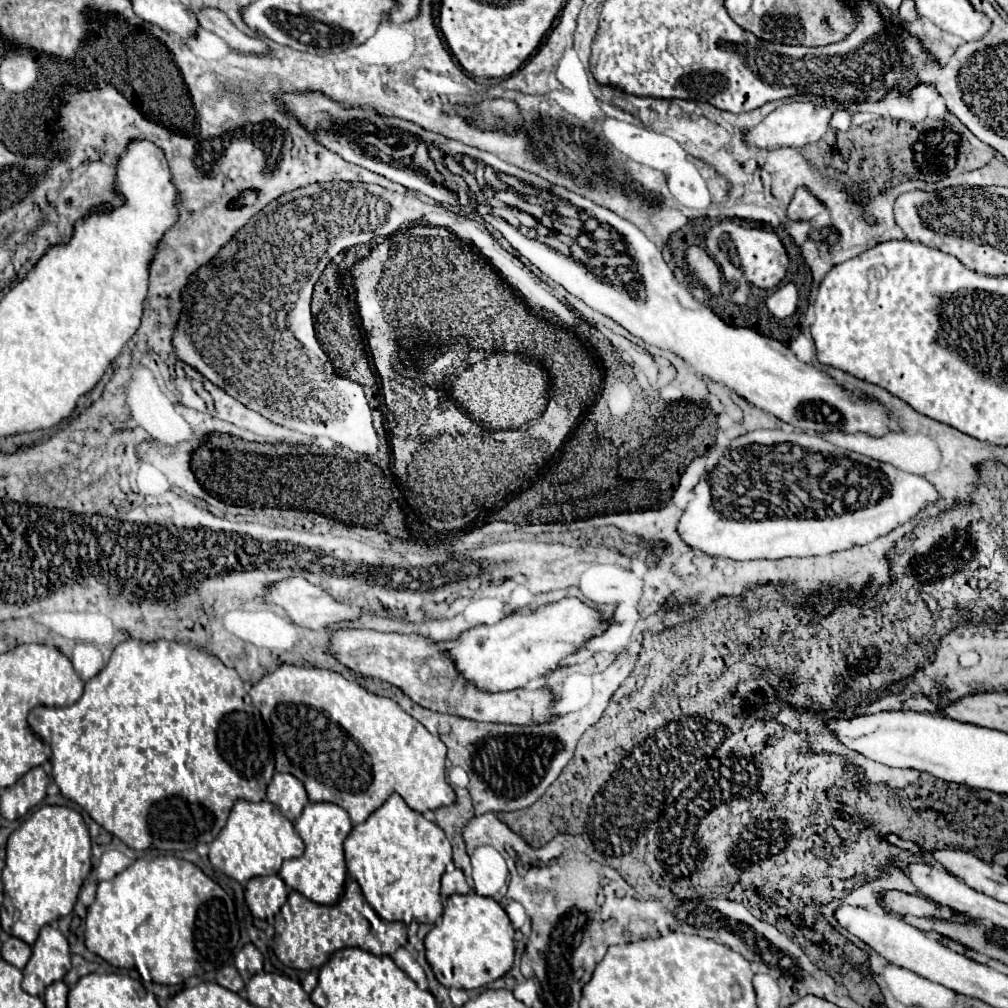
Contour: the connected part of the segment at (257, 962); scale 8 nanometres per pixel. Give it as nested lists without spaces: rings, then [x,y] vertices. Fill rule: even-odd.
[[[246,944],[238,956],[234,958],[234,966],[238,968],[244,982],[248,982],[254,974],[262,972],[262,954],[254,944]]]

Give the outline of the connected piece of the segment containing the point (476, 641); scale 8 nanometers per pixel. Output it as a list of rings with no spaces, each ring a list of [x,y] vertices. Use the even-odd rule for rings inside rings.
[[[564,598],[552,604],[544,604],[528,614],[510,614],[506,618],[502,618],[500,622],[492,624],[492,626],[476,626],[468,632],[464,632],[454,644],[452,648],[446,652],[448,658],[456,664],[456,670],[474,686],[478,686],[480,690],[488,690],[488,692],[506,692],[506,690],[514,690],[514,688],[522,688],[526,682],[530,680],[538,680],[544,674],[556,670],[560,666],[560,660],[564,660],[566,656],[578,652],[580,648],[586,648],[588,642],[594,636],[604,634],[604,626],[606,626],[606,618],[600,614],[600,610],[590,608],[588,604],[584,604],[578,598]]]

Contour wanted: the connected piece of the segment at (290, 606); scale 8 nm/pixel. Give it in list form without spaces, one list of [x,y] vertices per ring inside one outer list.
[[[290,578],[290,580],[280,580],[276,582],[276,586],[268,592],[266,596],[268,602],[274,602],[278,606],[282,606],[288,616],[302,628],[312,628],[312,630],[320,630],[320,628],[326,628],[326,626],[336,626],[340,622],[352,622],[356,618],[360,618],[366,610],[360,608],[360,606],[354,606],[354,604],[344,604],[344,602],[338,602],[334,600],[324,588],[316,586],[316,584],[310,584],[308,580],[304,578]]]

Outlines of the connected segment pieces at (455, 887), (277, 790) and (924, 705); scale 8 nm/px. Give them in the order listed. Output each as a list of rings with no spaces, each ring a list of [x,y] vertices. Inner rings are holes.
[[[452,870],[452,872],[446,872],[442,876],[442,898],[446,900],[448,896],[452,894],[468,894],[470,892],[470,886],[464,878],[464,872],[462,870]]]
[[[276,772],[272,782],[268,784],[268,800],[278,806],[278,810],[290,820],[296,822],[308,804],[308,794],[304,784],[292,774]]]
[[[922,696],[922,698],[910,698],[910,700],[906,700],[906,708],[918,710],[918,712],[934,712],[936,710],[936,704]]]

